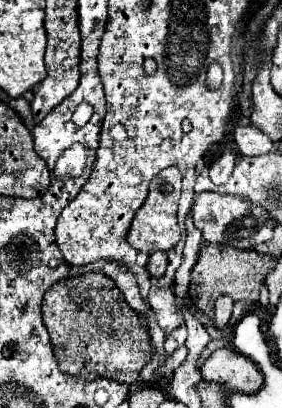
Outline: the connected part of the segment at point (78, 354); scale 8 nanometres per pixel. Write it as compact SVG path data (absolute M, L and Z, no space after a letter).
M102 273L64 279L44 293L42 319L50 333L54 357L66 375L82 379L112 379L133 384L150 359L150 335L146 321L124 301L122 293Z

